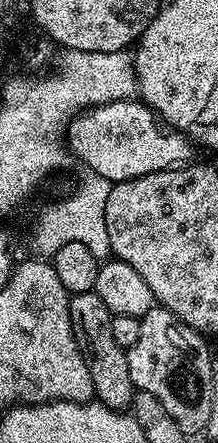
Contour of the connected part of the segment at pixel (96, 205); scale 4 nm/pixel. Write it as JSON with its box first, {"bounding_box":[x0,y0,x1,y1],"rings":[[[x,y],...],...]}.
{"bounding_box":[33,174,111,262],"rings":[[[89,174],[86,177],[66,200],[42,210],[41,217],[33,228],[33,244],[42,252],[38,252],[42,257],[52,258],[62,246],[67,246],[67,242],[83,242],[83,246],[87,246],[87,250],[91,250],[91,254],[95,254],[99,262],[110,255],[105,207],[111,184],[102,176]]]}

